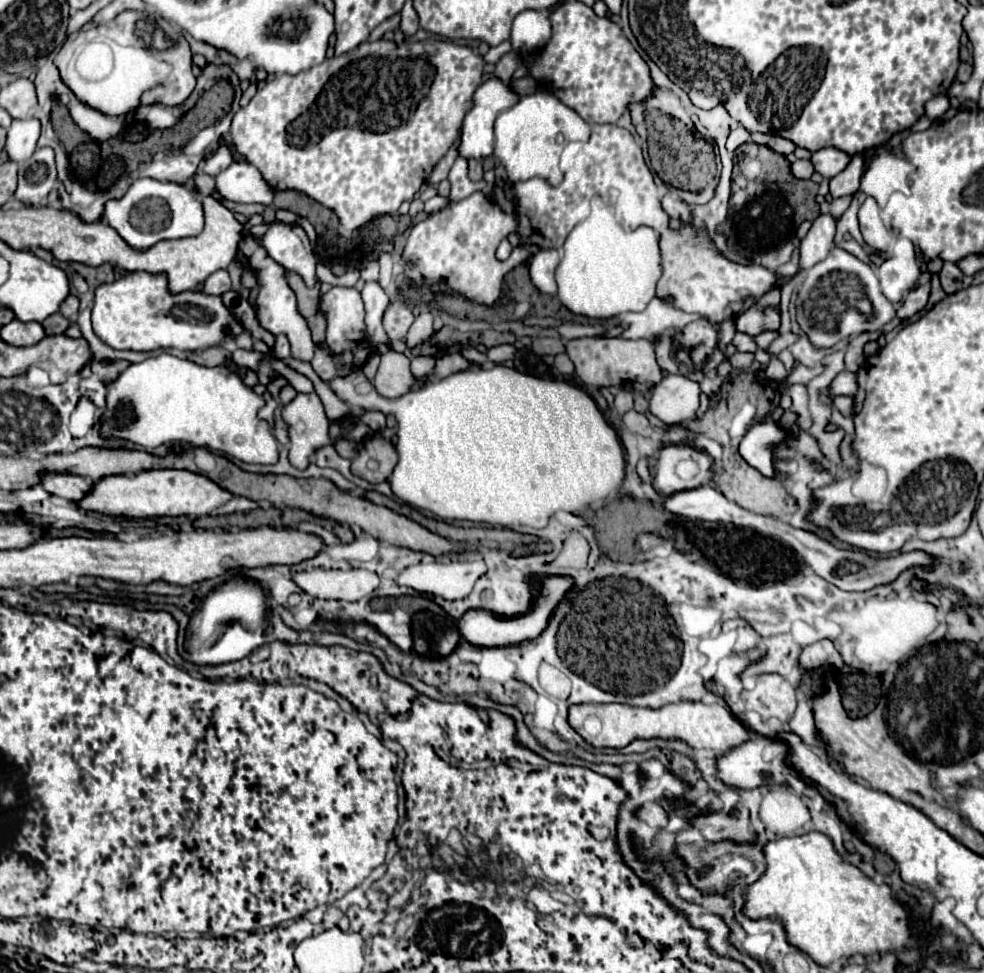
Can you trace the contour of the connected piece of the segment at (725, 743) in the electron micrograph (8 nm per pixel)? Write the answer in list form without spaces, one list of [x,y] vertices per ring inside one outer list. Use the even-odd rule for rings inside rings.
[[[609,703],[609,705],[571,705],[569,707],[569,723],[575,727],[591,745],[595,747],[615,747],[621,749],[629,741],[641,737],[665,737],[665,739],[681,739],[687,741],[695,749],[711,749],[711,751],[729,751],[729,747],[737,747],[737,743],[745,743],[751,739],[751,731],[731,713],[727,703],[673,703],[661,709],[637,709],[629,705]]]

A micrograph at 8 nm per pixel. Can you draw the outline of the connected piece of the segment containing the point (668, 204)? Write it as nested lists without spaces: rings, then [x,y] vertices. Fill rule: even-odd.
[[[671,189],[671,191],[667,191],[667,193],[663,195],[661,203],[663,203],[663,209],[667,211],[667,215],[669,215],[669,217],[681,217],[681,219],[683,219],[683,223],[691,221],[687,205],[677,197],[677,193],[675,193],[673,189]]]

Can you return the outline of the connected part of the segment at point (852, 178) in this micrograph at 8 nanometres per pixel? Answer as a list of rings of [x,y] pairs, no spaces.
[[[857,155],[851,159],[849,167],[845,171],[841,171],[839,175],[835,175],[829,183],[829,193],[833,199],[843,197],[843,195],[853,195],[859,189],[859,181],[861,181],[861,169],[863,169],[863,157]]]

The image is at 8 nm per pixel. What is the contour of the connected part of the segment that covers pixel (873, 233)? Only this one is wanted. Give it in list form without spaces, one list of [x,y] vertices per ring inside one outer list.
[[[867,197],[859,209],[859,227],[861,227],[861,235],[863,235],[865,243],[869,247],[873,247],[875,251],[889,253],[893,249],[895,239],[891,237],[885,223],[881,221],[879,205],[873,197]]]

